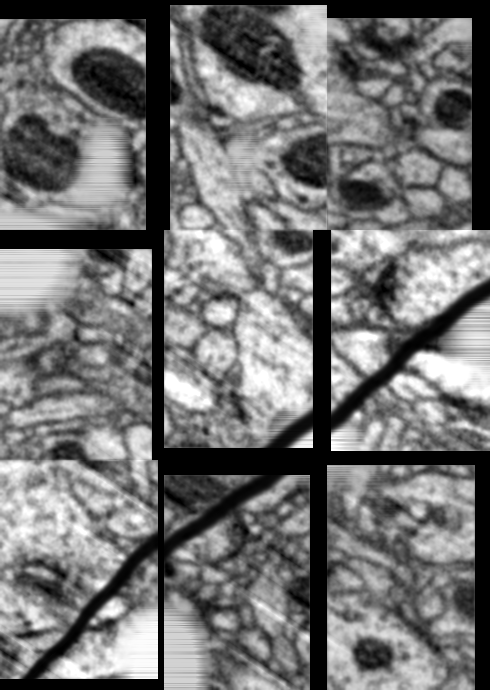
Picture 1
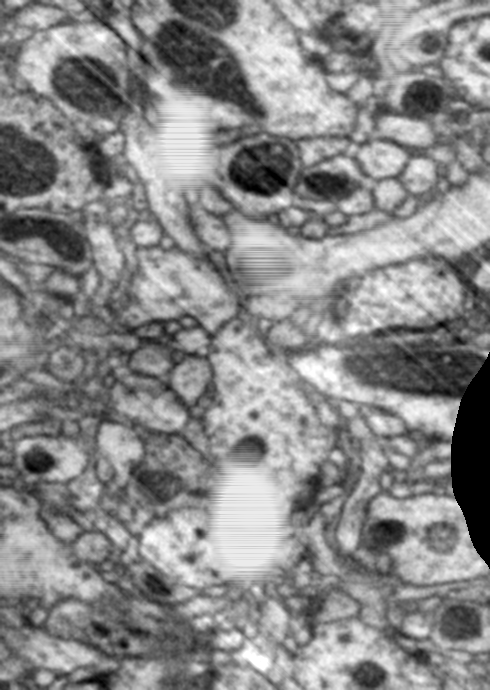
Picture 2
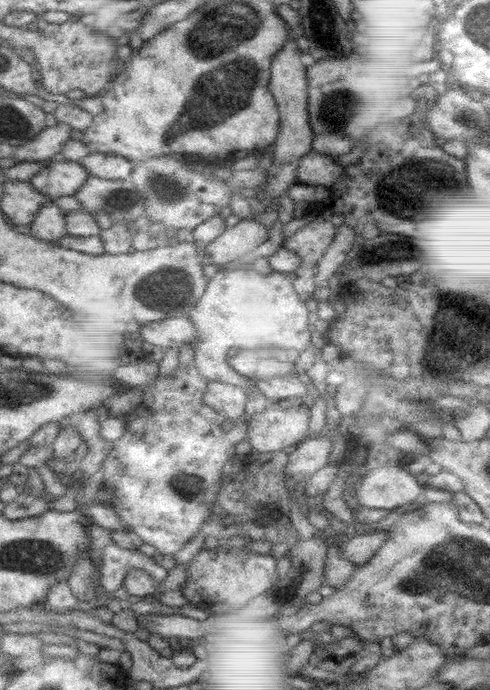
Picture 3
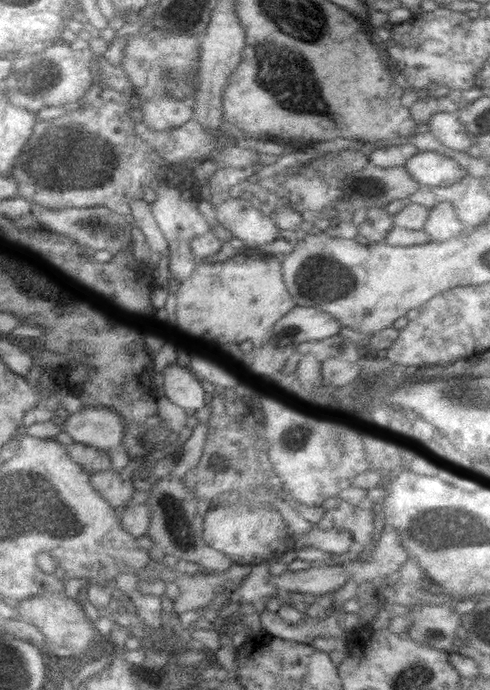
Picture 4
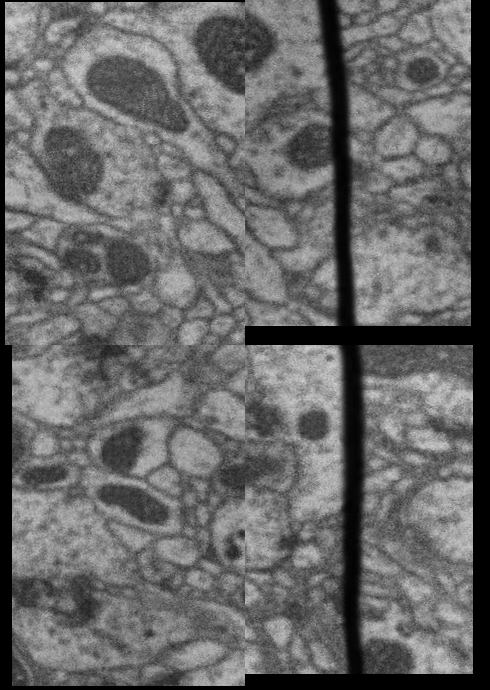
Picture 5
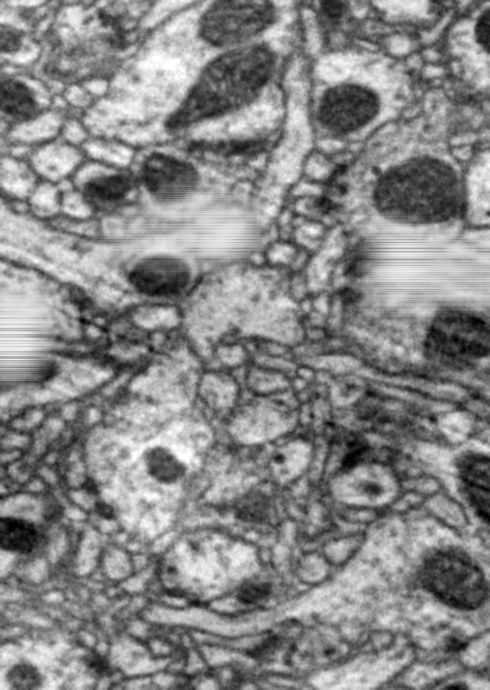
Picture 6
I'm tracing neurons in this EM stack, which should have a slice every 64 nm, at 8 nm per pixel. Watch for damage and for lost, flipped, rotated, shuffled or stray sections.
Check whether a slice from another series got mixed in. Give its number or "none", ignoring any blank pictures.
none

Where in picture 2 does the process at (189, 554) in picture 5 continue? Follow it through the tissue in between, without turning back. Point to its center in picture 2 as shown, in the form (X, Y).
(91, 548)

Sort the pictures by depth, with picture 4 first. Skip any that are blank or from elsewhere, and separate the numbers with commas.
4, 3, 6, 2, 1, 5

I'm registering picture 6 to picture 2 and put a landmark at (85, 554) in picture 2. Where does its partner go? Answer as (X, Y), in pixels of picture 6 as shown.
(314, 576)

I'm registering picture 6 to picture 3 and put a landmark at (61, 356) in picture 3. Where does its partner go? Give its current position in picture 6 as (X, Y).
(54, 337)

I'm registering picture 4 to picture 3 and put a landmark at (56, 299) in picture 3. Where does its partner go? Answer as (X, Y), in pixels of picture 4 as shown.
(433, 296)

